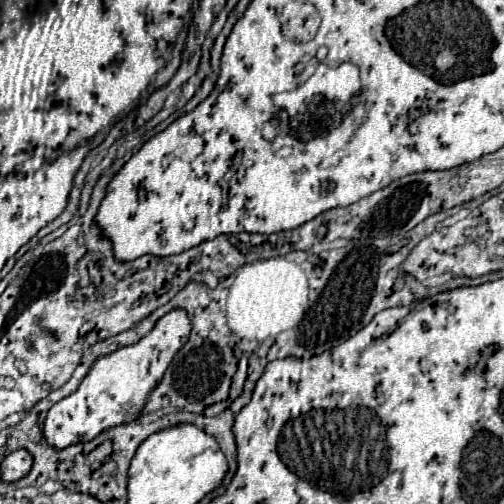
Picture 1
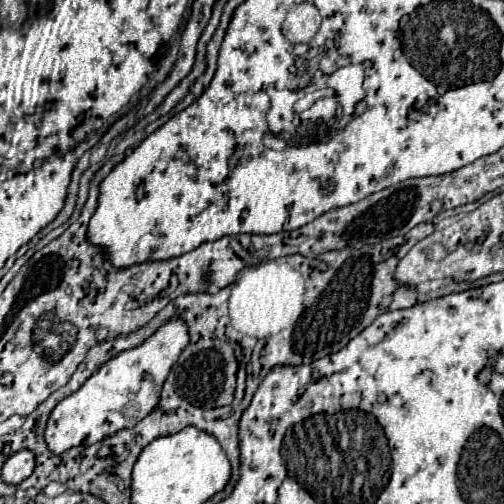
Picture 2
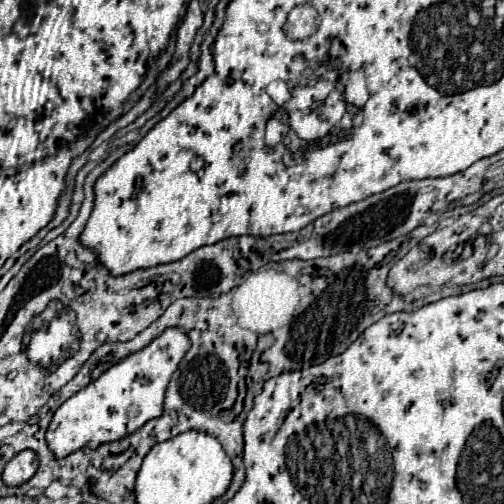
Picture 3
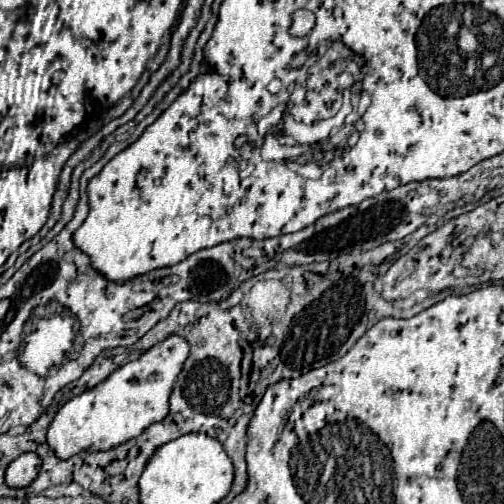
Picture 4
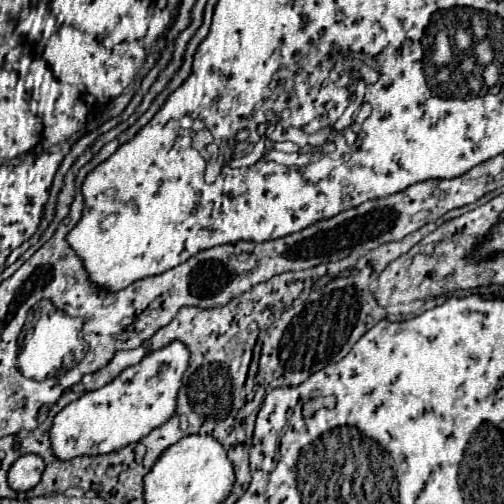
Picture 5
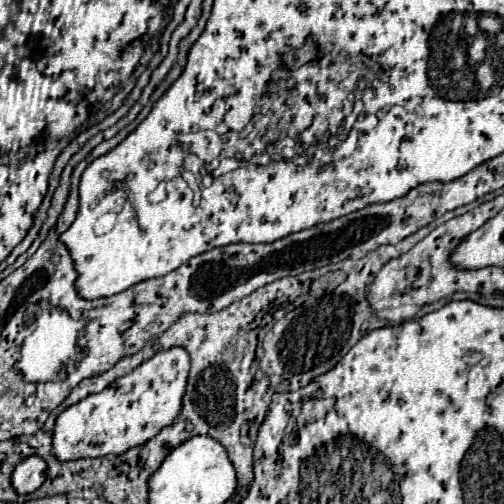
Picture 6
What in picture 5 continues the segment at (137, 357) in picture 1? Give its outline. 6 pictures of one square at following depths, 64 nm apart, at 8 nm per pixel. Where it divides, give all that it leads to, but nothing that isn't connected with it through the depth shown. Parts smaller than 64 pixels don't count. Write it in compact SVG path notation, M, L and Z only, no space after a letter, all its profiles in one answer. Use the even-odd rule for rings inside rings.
M172 340L168 346L148 352L138 364L122 370L106 386L70 402L56 414L50 428L54 454L60 460L72 460L84 454L108 454L138 442L152 428L164 424L174 414L176 392L188 358L188 348L180 340Z

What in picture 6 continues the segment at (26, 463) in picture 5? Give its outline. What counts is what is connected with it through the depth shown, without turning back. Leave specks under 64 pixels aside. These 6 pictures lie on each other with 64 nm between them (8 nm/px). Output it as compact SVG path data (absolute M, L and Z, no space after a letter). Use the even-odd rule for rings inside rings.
M40 456L24 458L12 472L12 486L18 494L30 494L44 482L46 464Z

